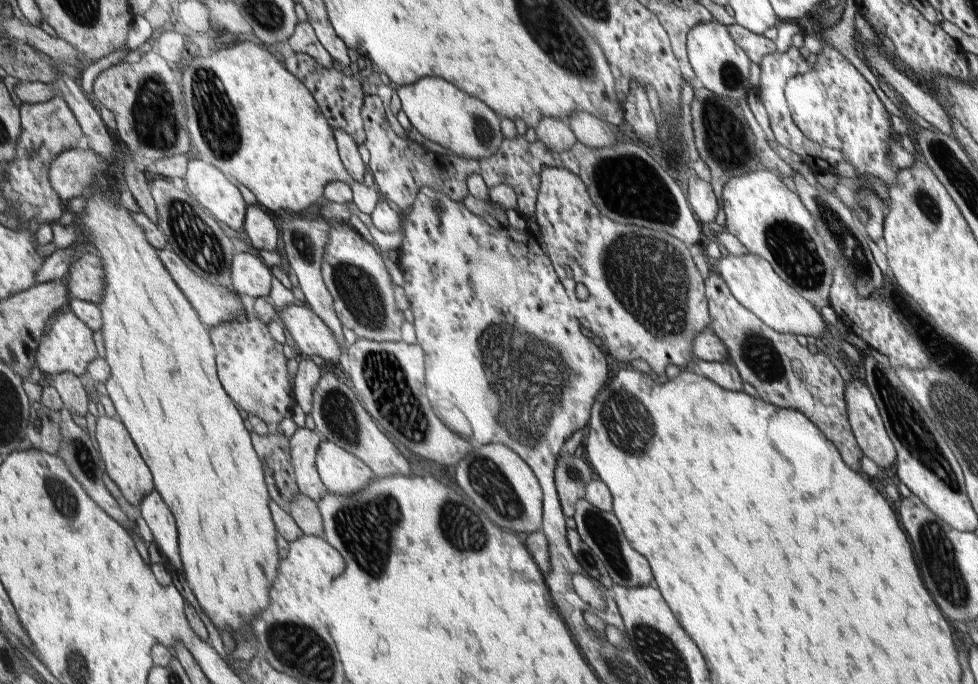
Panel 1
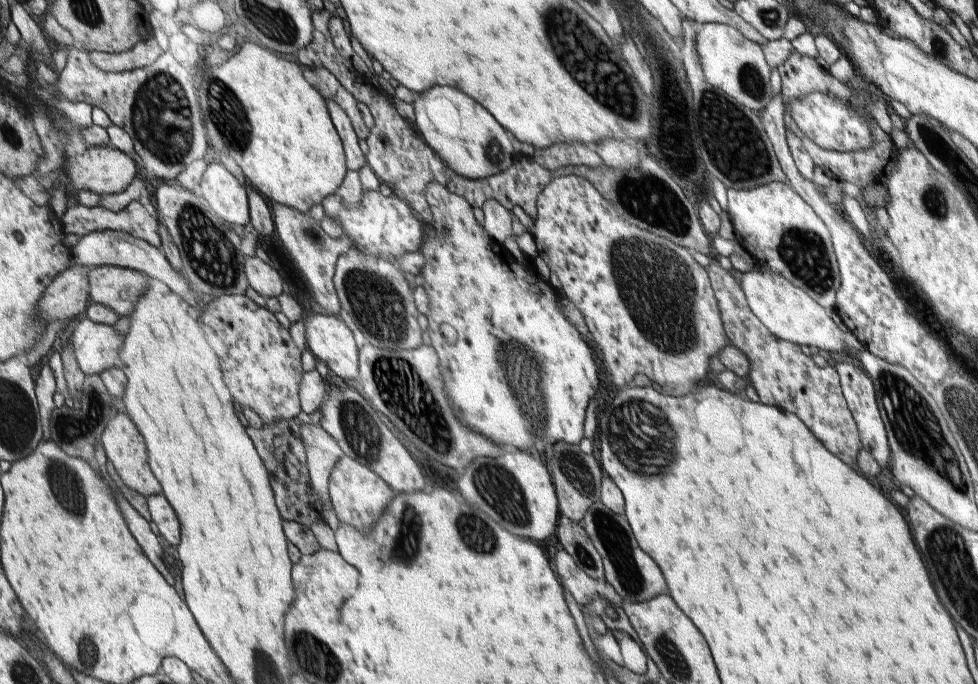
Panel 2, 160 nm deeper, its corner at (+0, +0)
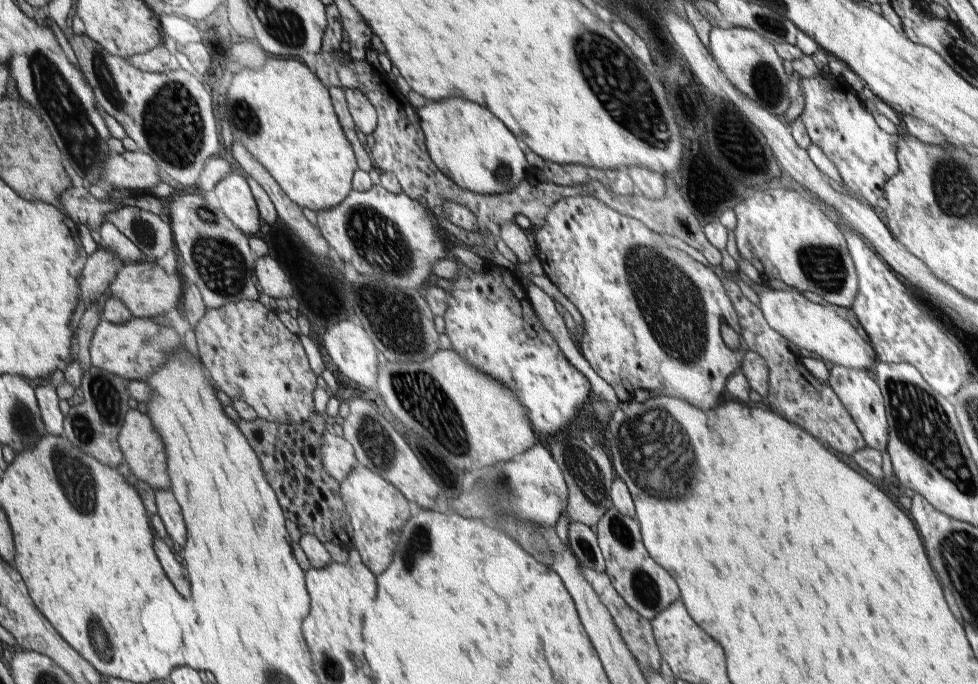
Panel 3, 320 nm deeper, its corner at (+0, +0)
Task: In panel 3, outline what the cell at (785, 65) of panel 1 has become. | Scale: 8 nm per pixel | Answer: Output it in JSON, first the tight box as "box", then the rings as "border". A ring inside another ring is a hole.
{"box":[800,71,899,206],"border":[[[822,71],[811,79],[802,78],[801,83],[805,109],[800,118],[811,142],[834,163],[848,192],[862,203],[875,206],[885,196],[884,187],[888,179],[899,171],[895,136],[878,126],[860,96],[845,80]]]}

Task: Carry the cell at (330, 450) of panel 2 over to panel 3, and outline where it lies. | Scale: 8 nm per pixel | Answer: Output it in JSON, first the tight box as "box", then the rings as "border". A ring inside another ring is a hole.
{"box":[321,431,358,481],"border":[[[326,431],[326,436],[321,437],[322,442],[322,462],[324,462],[324,468],[330,472],[330,476],[337,481],[343,481],[350,471],[358,465],[357,458],[354,452],[354,447],[348,442],[341,434],[338,436]]]}

